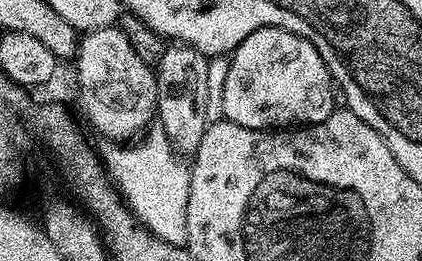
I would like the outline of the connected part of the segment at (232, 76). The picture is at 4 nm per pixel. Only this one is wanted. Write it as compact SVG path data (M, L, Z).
M266 26L265 28L257 28L252 34L245 36L245 40L241 40L239 47L231 51L229 55L228 76L225 77L223 96L222 117L226 119L226 121L232 122L233 124L241 124L241 128L253 128L254 130L298 128L301 126L312 126L321 120L325 120L335 109L337 109L337 87L335 83L331 81L331 73L325 64L325 60L321 60L317 48L313 48L313 44L309 44L309 40L305 40L301 36L297 36L288 30Z

